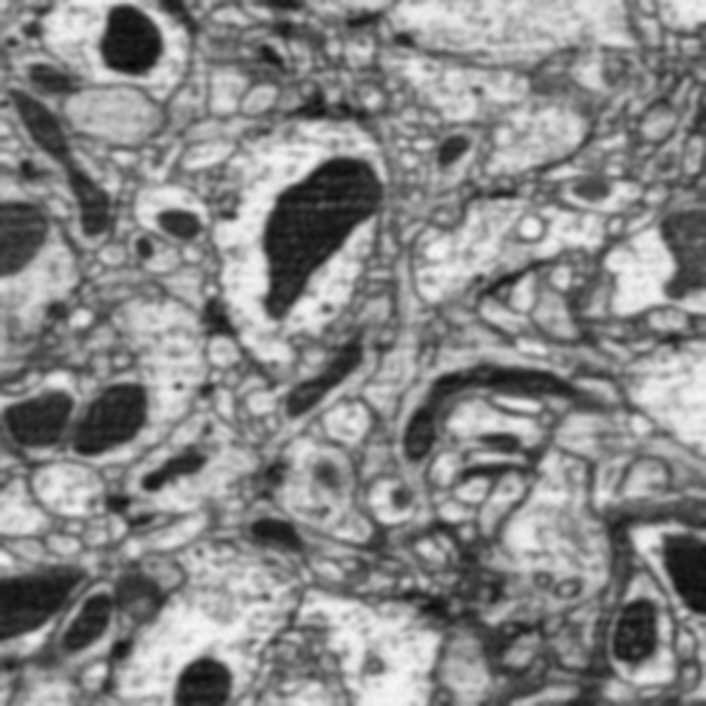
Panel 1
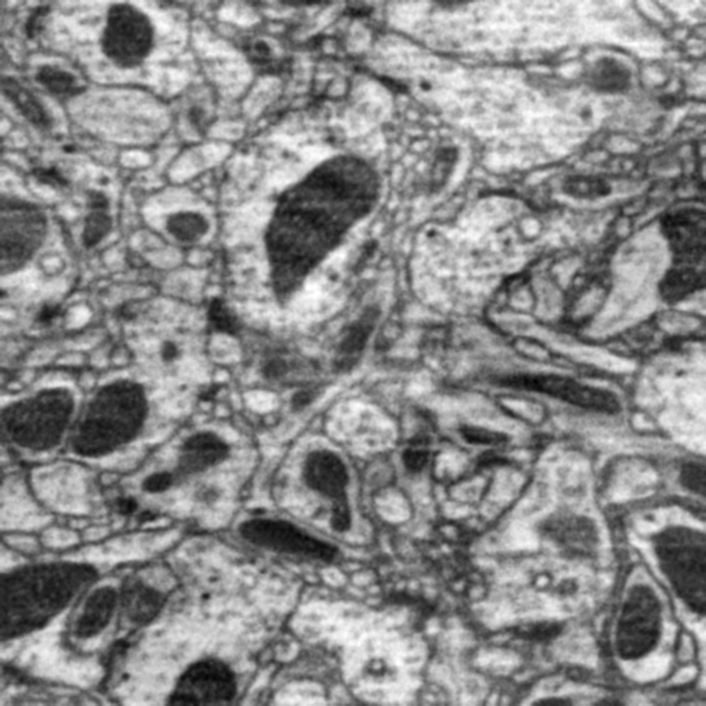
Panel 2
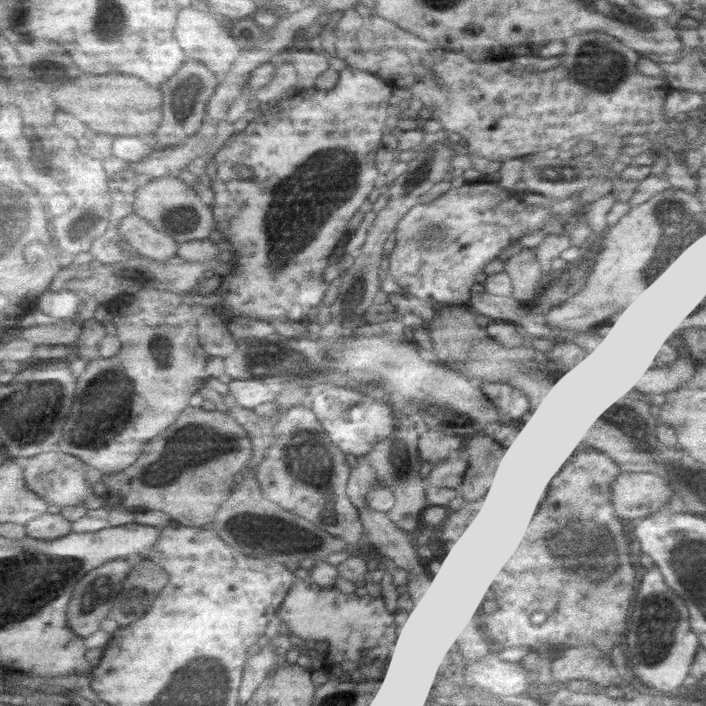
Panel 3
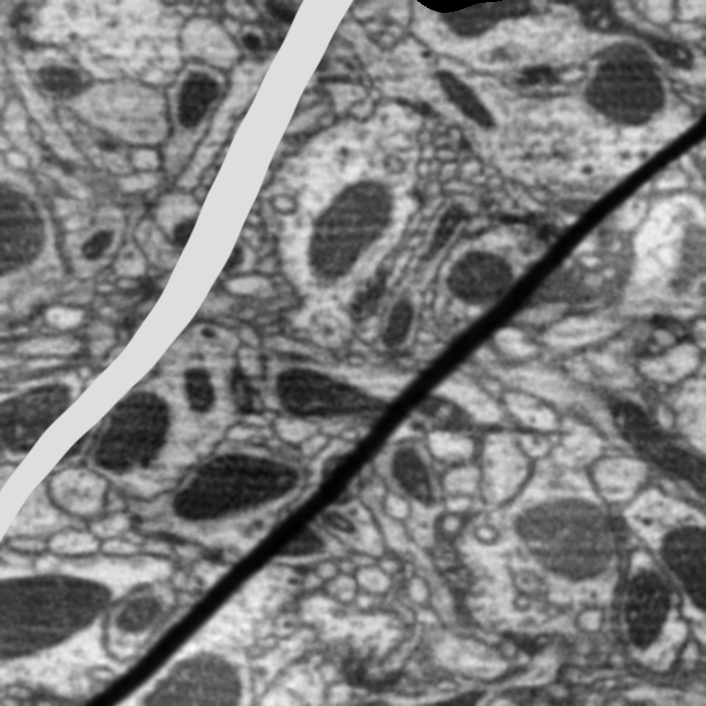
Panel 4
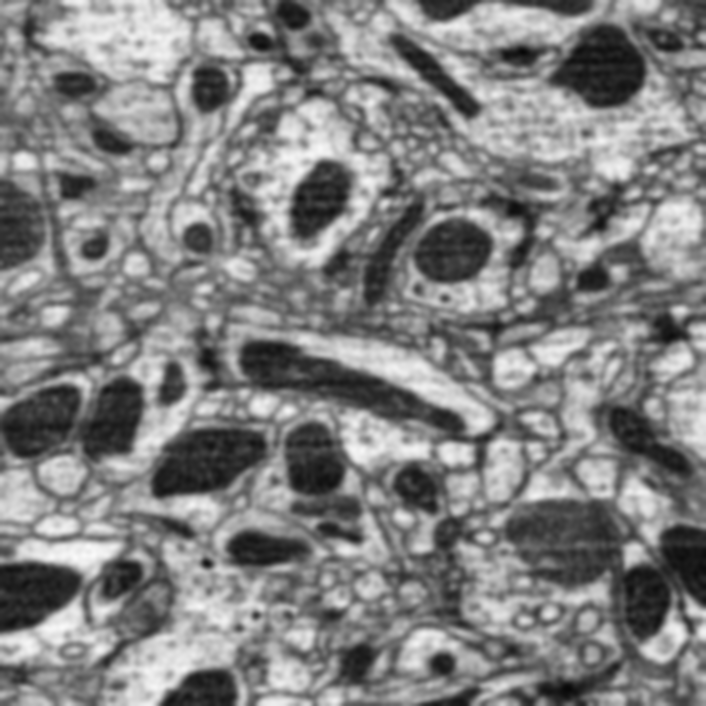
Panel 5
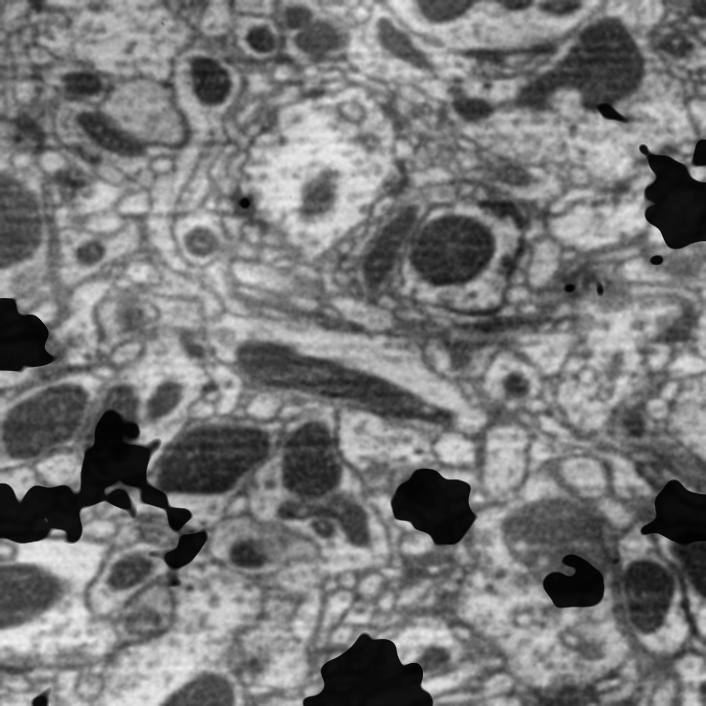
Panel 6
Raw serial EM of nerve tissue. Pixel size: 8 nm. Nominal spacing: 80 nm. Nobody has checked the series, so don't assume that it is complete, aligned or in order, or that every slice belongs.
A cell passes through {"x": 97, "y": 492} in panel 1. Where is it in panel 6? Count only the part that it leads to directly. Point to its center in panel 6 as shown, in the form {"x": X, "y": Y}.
{"x": 63, "y": 470}

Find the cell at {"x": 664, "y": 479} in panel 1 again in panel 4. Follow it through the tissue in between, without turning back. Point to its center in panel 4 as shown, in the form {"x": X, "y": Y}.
{"x": 620, "y": 479}

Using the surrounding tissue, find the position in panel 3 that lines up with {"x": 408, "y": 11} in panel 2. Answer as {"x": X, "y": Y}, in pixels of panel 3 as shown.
{"x": 402, "y": 6}

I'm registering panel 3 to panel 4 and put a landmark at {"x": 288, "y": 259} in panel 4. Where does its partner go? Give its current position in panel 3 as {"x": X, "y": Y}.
{"x": 247, "y": 226}

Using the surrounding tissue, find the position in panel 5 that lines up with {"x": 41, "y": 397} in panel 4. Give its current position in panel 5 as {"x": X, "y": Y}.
{"x": 48, "y": 399}

